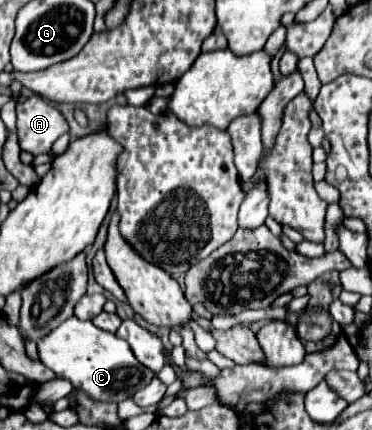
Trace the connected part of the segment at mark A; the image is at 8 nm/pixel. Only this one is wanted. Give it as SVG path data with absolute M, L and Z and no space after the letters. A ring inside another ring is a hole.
M32 96L18 104L16 116L20 148L34 156L46 154L52 144L68 132L68 124L58 108L40 96Z

